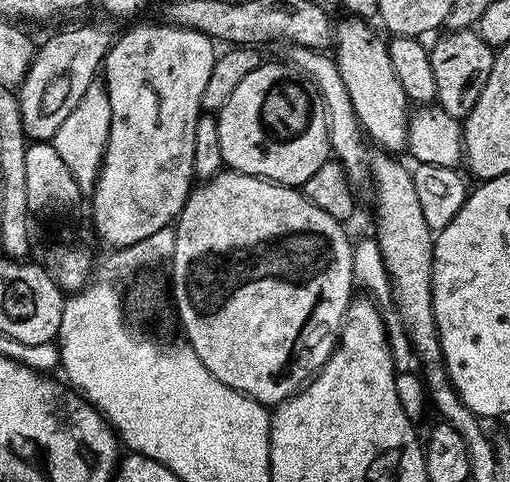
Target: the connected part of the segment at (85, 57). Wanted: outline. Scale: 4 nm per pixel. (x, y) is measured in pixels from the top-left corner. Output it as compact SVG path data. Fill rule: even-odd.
M75 27L72 31L59 31L52 39L38 44L35 60L17 88L21 121L28 140L54 140L65 117L85 97L85 89L96 82L112 42L113 35L103 27Z

